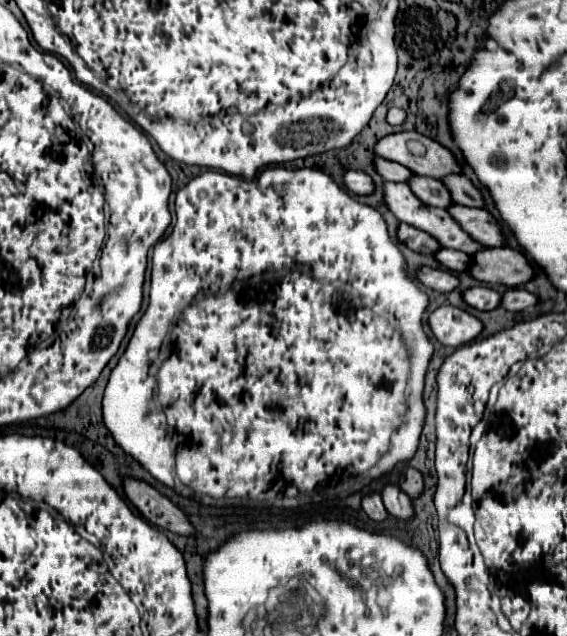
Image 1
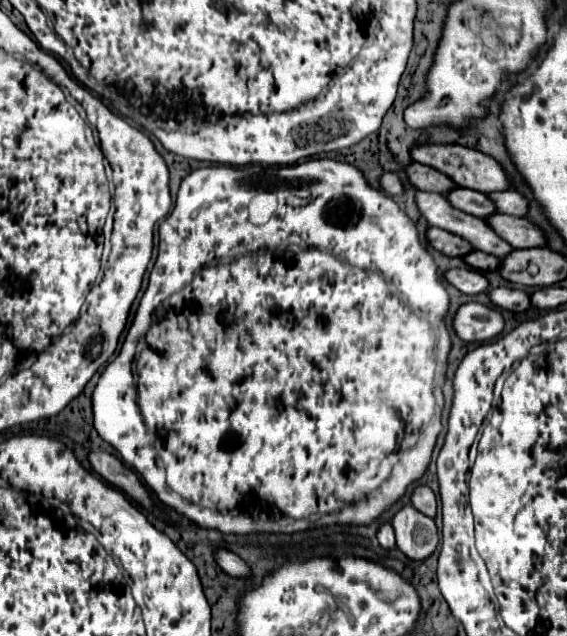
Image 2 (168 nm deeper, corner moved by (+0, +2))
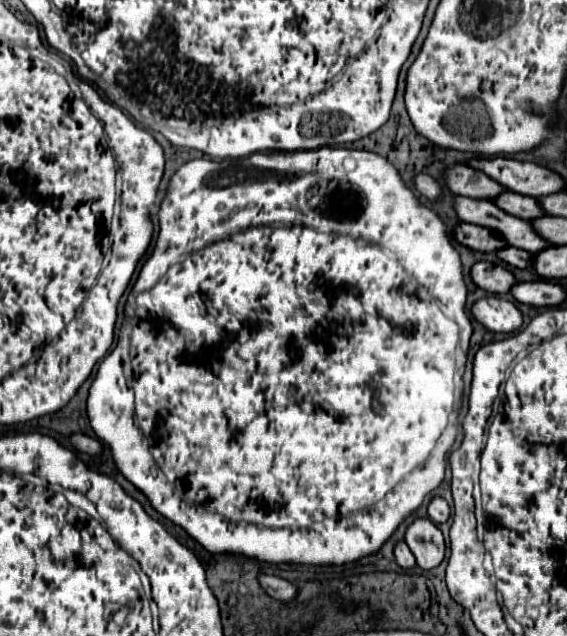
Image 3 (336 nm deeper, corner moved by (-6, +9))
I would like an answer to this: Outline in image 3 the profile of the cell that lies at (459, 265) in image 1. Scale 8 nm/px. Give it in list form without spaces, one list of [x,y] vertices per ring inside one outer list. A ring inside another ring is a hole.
[[[510,246],[498,250],[498,258],[504,260],[506,264],[514,266],[514,268],[530,268],[530,266],[532,266],[532,256],[530,256],[530,252],[518,250],[518,248],[510,248]]]

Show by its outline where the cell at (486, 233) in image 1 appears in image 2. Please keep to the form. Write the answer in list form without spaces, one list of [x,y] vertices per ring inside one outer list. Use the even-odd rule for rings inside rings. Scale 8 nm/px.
[[[496,213],[488,219],[488,225],[504,241],[508,241],[514,249],[528,249],[528,247],[544,247],[546,245],[544,231],[528,219]]]

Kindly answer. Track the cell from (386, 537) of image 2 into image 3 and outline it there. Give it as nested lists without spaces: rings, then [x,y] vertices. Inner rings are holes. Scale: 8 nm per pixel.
[[[404,540],[396,542],[396,546],[394,546],[394,556],[396,556],[396,562],[400,564],[400,568],[404,568],[404,570],[416,566],[416,560],[414,560],[414,556],[412,556],[412,552],[410,552],[410,548],[406,546]]]

